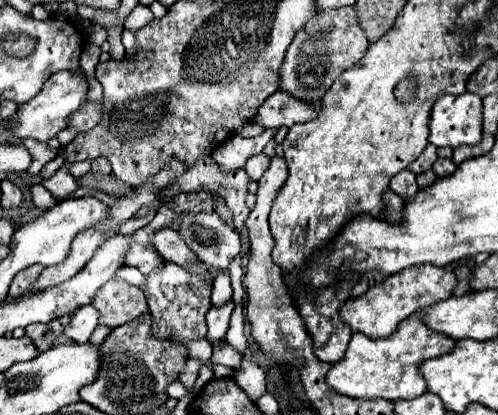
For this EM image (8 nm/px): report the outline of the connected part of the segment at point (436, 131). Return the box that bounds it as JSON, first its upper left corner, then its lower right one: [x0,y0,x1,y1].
[430,94,482,148]

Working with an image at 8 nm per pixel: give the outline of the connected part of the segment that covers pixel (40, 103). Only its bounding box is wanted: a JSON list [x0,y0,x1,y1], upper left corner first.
[8,68,88,142]

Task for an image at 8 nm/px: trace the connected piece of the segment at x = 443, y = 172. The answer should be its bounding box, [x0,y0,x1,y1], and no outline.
[432,158,456,178]

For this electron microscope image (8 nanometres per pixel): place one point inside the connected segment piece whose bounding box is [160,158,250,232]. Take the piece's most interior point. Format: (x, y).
(232, 188)

